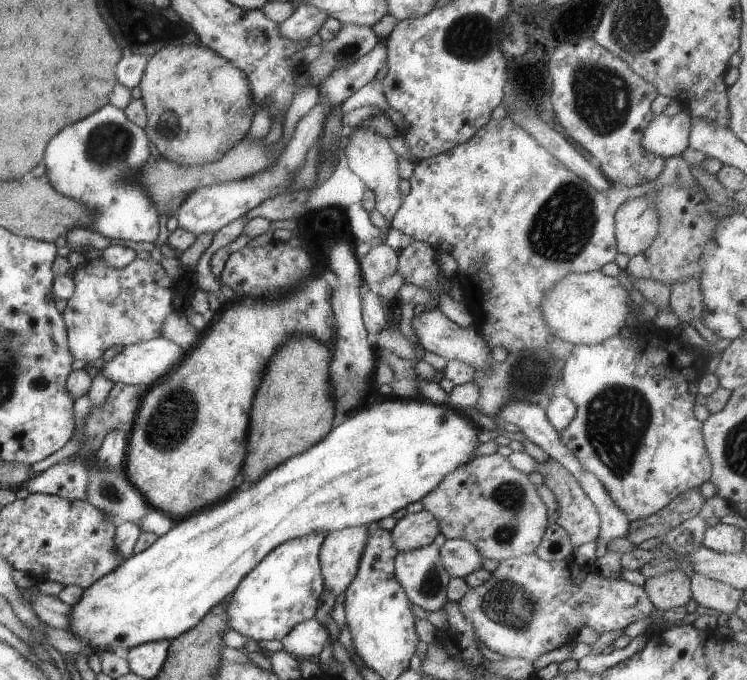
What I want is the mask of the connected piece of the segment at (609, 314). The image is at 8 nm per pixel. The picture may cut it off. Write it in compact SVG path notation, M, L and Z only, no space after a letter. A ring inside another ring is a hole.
M600 271L570 273L555 282L554 286L542 295L539 311L544 326L554 338L567 341L571 345L595 345L620 332L627 313L631 312L625 303L626 298L629 298L628 293L614 277L604 276Z

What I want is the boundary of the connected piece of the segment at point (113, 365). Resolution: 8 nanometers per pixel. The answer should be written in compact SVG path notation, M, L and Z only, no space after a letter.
M156 337L149 341L137 342L123 346L122 350L111 359L104 361L98 372L107 378L107 381L123 385L146 385L148 388L163 377L181 358L183 350L173 342L162 337Z

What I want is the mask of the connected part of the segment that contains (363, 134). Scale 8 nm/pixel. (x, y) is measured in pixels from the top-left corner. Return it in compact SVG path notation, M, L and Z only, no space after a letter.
M359 129L350 134L345 148L343 148L343 160L346 166L353 172L374 197L374 209L390 222L395 212L399 209L402 197L399 191L399 164L395 152L389 142L383 136L374 134L370 129Z

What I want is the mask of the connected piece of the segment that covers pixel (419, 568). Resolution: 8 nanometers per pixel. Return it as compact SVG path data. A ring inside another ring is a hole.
M432 543L413 551L397 552L394 557L393 575L411 604L415 604L425 611L432 612L441 609L443 604L447 602L446 587L450 577L443 569L435 544Z

